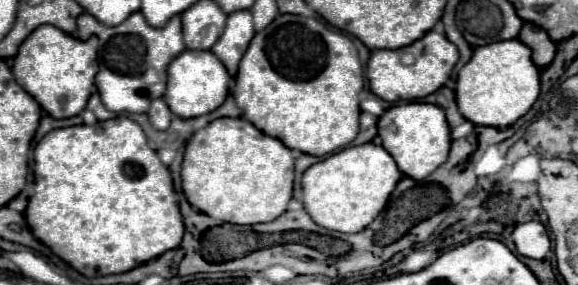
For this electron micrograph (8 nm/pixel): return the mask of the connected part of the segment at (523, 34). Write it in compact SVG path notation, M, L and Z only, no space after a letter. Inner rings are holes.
M526 22L520 30L518 40L532 50L532 62L536 62L538 68L544 68L552 62L556 54L556 42L552 42L546 30L542 30L540 26Z

